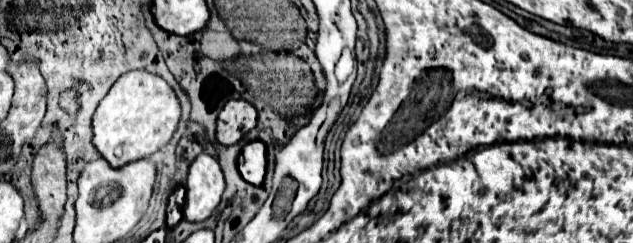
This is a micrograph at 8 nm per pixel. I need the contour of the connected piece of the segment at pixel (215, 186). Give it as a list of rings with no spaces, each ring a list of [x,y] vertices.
[[[200,154],[188,170],[186,180],[186,206],[184,218],[190,222],[202,222],[212,216],[220,204],[224,192],[224,174],[216,158]]]

